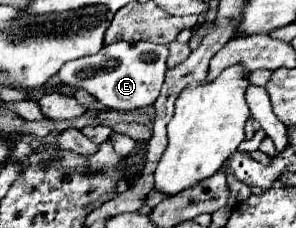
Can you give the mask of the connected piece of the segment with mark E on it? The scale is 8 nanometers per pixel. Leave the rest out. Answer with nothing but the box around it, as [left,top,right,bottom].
[59,41,169,111]

